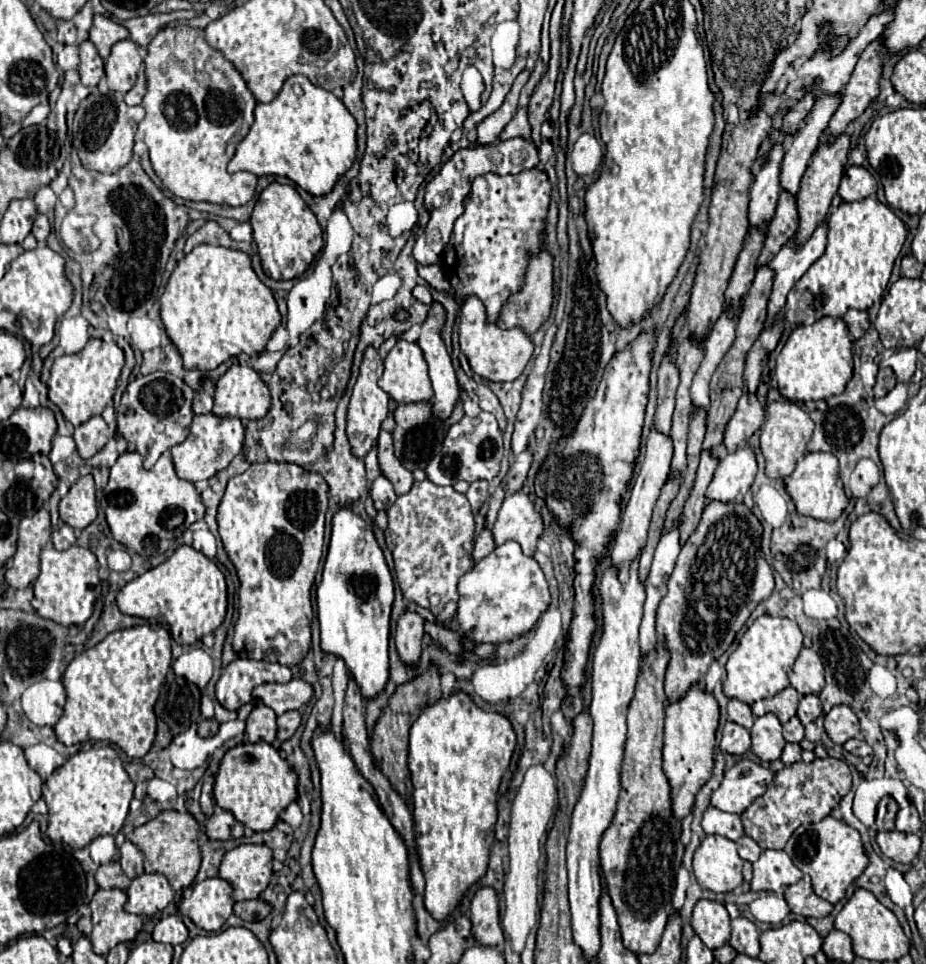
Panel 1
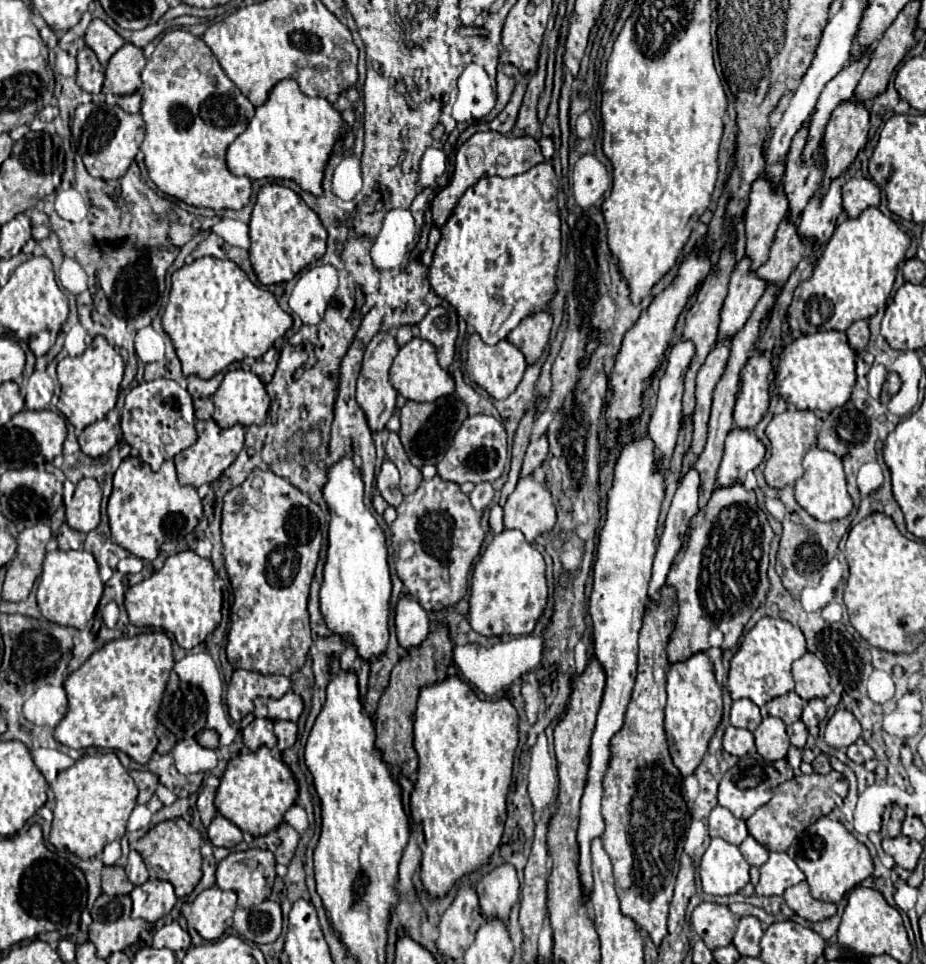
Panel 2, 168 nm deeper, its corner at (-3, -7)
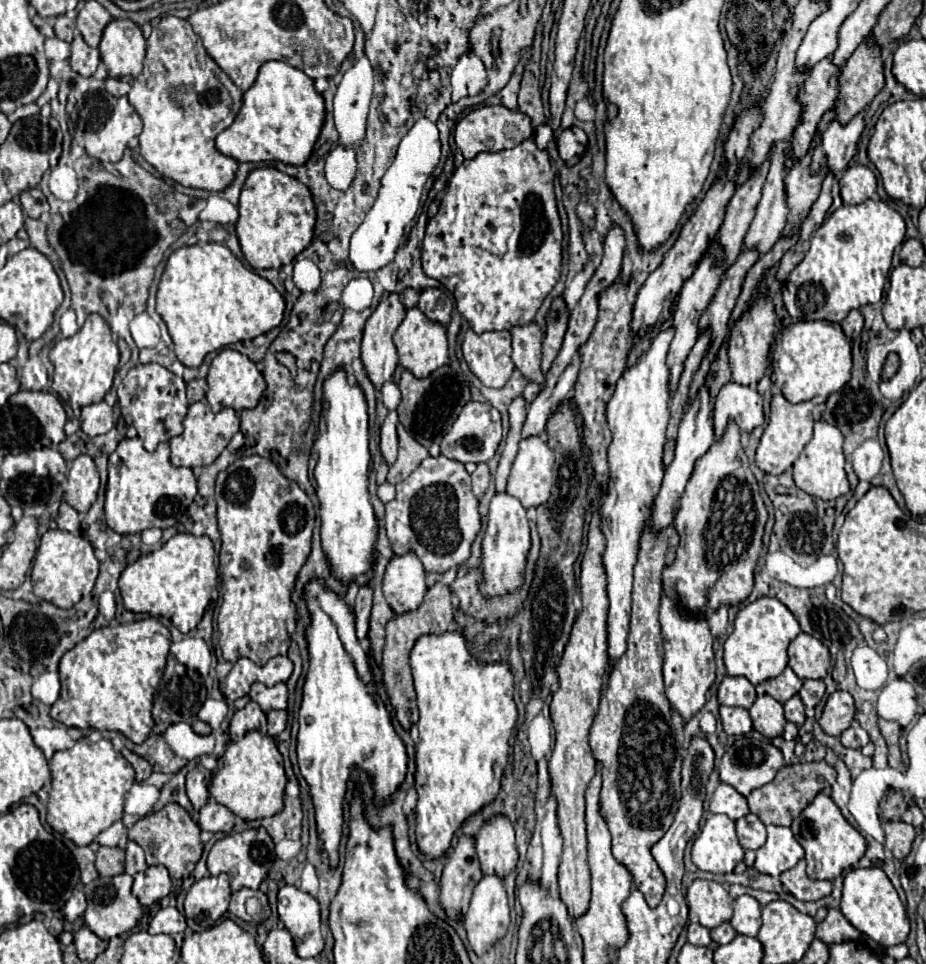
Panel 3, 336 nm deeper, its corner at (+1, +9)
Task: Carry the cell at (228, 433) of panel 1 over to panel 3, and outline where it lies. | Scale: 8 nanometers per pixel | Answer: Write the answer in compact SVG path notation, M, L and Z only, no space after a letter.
M194 402L184 418L184 432L170 440L172 466L196 468L196 466L212 464L220 456L220 452L228 446L228 442L238 432L238 428L240 428L240 420L232 408L222 408L218 414L214 414L206 402Z

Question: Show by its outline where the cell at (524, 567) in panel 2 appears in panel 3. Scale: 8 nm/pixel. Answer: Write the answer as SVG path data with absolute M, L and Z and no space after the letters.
M496 492L490 502L488 514L488 528L482 542L482 592L488 596L500 596L510 590L520 588L522 584L522 568L526 560L526 552L530 548L530 526L526 518L526 510L518 498L510 496L508 492Z

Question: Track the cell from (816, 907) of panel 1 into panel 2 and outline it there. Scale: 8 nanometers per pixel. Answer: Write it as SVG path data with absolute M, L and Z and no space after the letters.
M800 882L792 888L788 888L784 892L784 900L800 918L810 920L810 922L820 922L820 920L826 920L836 914L836 904L820 902L820 900L812 898L810 886L806 882Z

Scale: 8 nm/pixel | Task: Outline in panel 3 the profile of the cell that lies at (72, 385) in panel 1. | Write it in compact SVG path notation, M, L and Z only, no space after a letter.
M90 314L84 322L84 326L72 336L72 338L60 338L54 348L50 350L50 362L54 364L54 376L52 376L52 390L72 406L76 408L94 404L104 400L104 394L110 390L116 368L118 368L120 352L116 342L112 340L110 326L106 320L98 314Z

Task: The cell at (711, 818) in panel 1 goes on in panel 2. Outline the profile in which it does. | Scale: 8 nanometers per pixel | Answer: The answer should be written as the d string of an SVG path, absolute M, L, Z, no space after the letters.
M716 806L708 816L708 832L710 836L718 836L730 844L742 844L748 836L746 824L740 818L734 818L732 812L728 812L722 806Z

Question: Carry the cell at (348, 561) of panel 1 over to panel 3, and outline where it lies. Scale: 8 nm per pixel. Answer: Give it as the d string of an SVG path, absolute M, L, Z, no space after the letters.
M342 368L324 380L322 392L318 438L310 456L312 484L320 500L322 548L340 580L366 584L378 538L378 522L368 498L368 404L364 390Z

